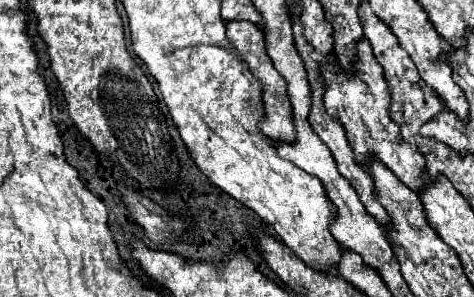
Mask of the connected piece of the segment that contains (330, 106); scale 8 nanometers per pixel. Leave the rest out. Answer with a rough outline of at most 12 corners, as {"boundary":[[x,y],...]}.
{"boundary":[[369,40],[351,70],[329,56],[325,108],[367,154],[417,192],[425,158],[389,118],[389,90]]}

